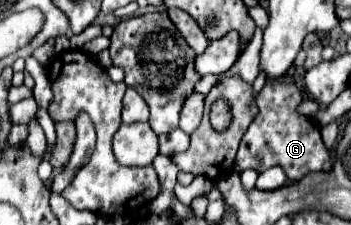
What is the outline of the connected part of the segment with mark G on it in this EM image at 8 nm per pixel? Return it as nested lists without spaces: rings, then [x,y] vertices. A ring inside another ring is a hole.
[[[265,83],[263,91],[257,97],[259,113],[249,125],[249,129],[245,131],[237,151],[237,159],[233,165],[237,173],[245,169],[257,169],[261,173],[273,165],[281,165],[289,181],[295,183],[295,181],[301,181],[307,173],[331,171],[333,161],[327,147],[323,145],[319,125],[311,117],[301,115],[297,111],[301,101],[303,101],[303,95],[295,85]]]

